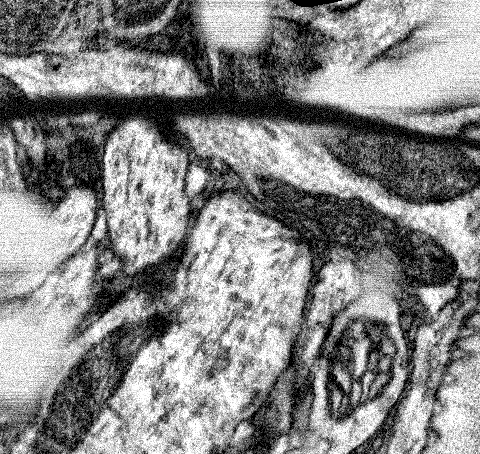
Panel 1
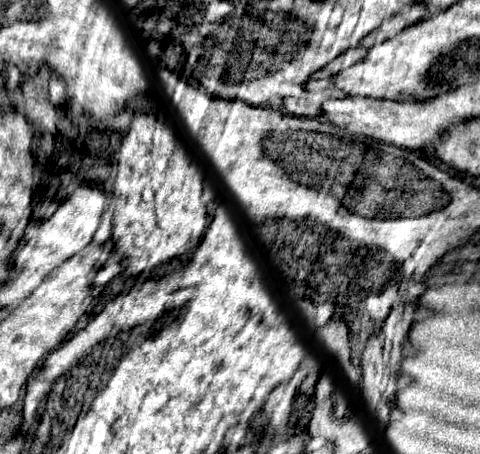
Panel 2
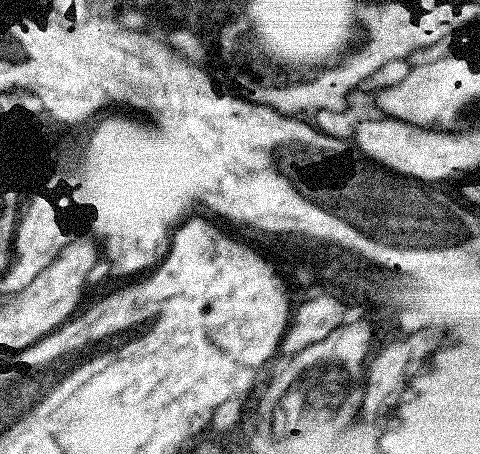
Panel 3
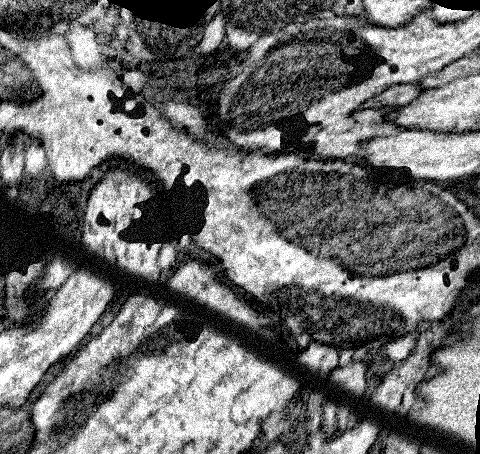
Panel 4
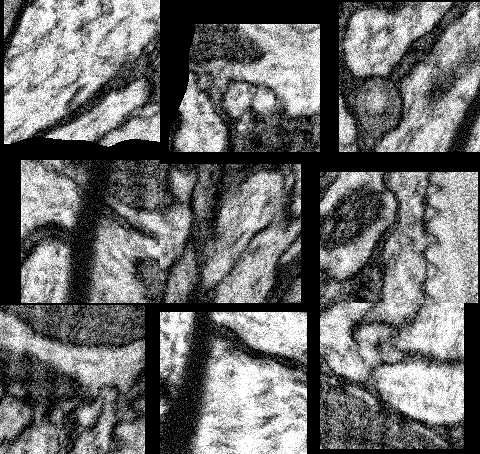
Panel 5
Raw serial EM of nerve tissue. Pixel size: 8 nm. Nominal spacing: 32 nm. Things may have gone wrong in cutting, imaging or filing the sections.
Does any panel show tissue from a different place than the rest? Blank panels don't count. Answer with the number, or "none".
none

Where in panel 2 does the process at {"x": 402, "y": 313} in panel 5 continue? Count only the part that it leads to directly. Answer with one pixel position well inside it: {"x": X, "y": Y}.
{"x": 350, "y": 57}

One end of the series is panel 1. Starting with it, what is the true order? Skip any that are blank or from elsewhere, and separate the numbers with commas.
1, 2, 3, 4, 5

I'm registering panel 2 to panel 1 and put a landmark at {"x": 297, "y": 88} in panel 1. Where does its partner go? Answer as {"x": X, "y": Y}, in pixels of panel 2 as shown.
{"x": 267, "y": 65}

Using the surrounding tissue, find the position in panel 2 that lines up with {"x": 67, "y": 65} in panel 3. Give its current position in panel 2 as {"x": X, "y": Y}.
{"x": 92, "y": 27}

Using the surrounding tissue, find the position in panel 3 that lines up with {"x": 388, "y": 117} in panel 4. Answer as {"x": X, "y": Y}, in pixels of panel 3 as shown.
{"x": 383, "y": 99}

